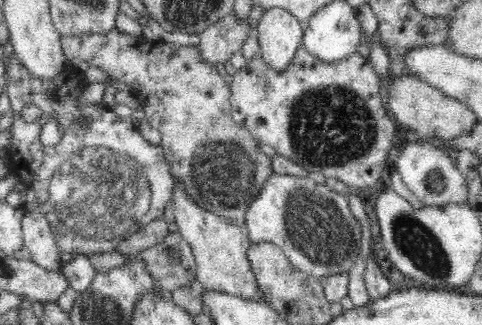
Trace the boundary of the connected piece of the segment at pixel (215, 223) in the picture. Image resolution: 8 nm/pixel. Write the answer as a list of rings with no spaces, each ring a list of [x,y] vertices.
[[[176,183],[172,195],[174,222],[178,231],[190,243],[195,261],[197,263],[196,279],[212,293],[231,295],[248,301],[261,301],[271,304],[267,294],[261,292],[259,282],[251,270],[247,257],[247,249],[251,243],[250,237],[243,227],[235,225],[226,217],[212,214],[201,209],[183,190],[183,186]]]

